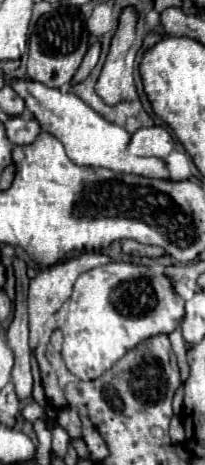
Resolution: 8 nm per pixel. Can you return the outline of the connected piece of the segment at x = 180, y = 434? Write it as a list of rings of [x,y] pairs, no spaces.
[[[174,415],[172,417],[169,434],[173,443],[180,443],[185,439],[185,428],[179,416]]]

